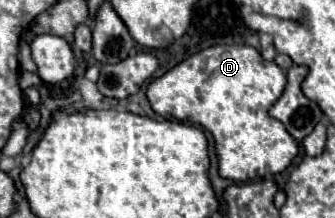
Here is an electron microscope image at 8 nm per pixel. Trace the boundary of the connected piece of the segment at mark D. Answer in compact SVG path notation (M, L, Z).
M233 44L233 46L211 46L193 54L191 58L177 64L173 70L153 80L147 90L147 98L153 110L161 116L173 116L177 120L201 124L207 128L217 144L219 156L219 174L233 182L247 182L263 178L265 174L283 172L293 158L299 154L297 140L285 130L285 126L269 116L269 108L275 104L279 94L283 94L287 80L283 70L275 62L263 60L257 48Z

